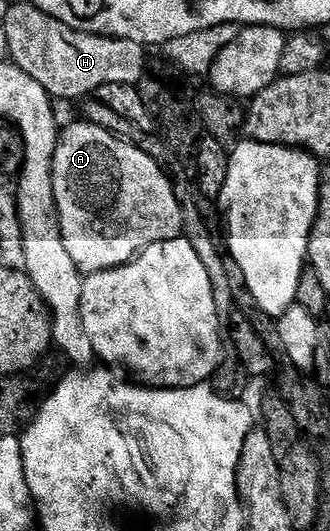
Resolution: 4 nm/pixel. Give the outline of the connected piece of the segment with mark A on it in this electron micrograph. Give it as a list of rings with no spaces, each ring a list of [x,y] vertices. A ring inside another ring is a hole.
[[[86,121],[78,122],[71,123],[68,127],[64,126],[60,130],[57,149],[53,153],[53,173],[51,176],[53,177],[53,197],[59,214],[59,228],[61,229],[63,244],[69,253],[69,257],[73,257],[73,265],[77,265],[80,273],[88,276],[95,275],[99,271],[107,271],[110,267],[131,262],[134,256],[141,254],[149,245],[180,238],[183,235],[183,204],[180,196],[175,196],[175,187],[171,184],[170,177],[159,168],[162,167],[160,160],[149,157],[149,153],[141,153],[141,149],[137,149],[133,144],[126,143],[123,139],[119,139],[113,133],[109,133],[97,125]],[[126,231],[127,239],[118,239],[118,235],[123,235]]]

